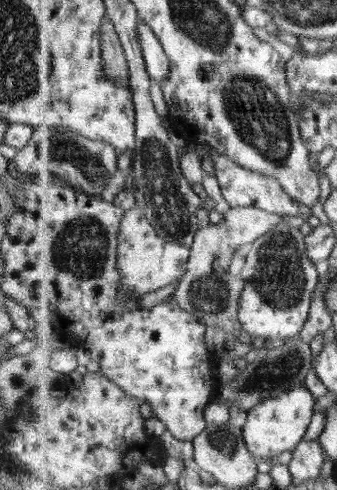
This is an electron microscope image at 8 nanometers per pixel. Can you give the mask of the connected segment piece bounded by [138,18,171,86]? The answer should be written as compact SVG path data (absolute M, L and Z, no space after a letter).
M141 18L138 23L139 44L142 45L144 59L150 78L160 86L170 73L170 60L153 29Z

